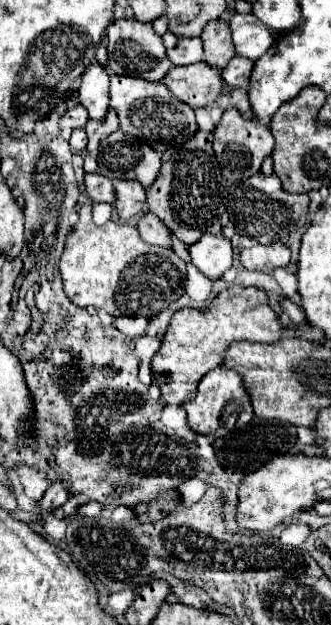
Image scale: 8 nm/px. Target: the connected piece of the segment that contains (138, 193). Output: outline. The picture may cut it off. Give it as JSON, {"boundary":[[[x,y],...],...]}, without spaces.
{"boundary":[[[119,181],[115,185],[117,191],[117,211],[123,219],[131,219],[137,213],[147,211],[147,191],[141,183],[133,181]]]}

